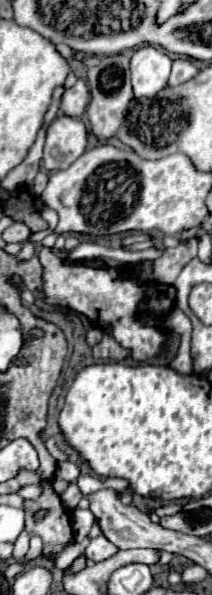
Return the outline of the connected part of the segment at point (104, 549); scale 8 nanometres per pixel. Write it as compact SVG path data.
M100 535L100 537L92 539L92 543L86 547L84 555L90 561L104 561L104 559L112 557L116 551L118 551L118 547L114 543L110 543L108 539L104 539L104 535Z

